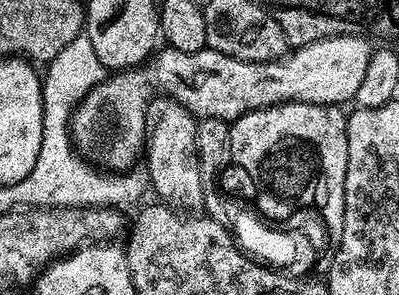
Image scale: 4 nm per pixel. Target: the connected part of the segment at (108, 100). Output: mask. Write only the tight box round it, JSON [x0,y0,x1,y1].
[69,35,375,170]

